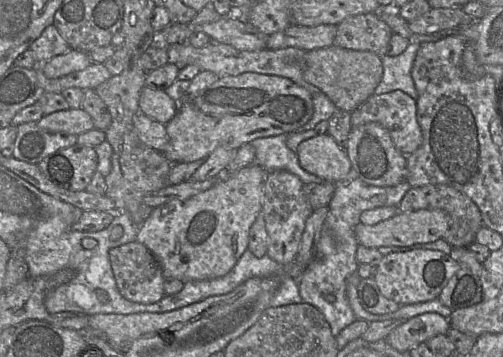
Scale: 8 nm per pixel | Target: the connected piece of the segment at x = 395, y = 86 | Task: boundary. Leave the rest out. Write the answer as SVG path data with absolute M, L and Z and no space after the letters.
M410 42L408 47L397 56L381 57L383 75L374 93L385 94L395 90L401 90L411 96L415 101L417 91L411 76L411 69L419 48L419 43Z

